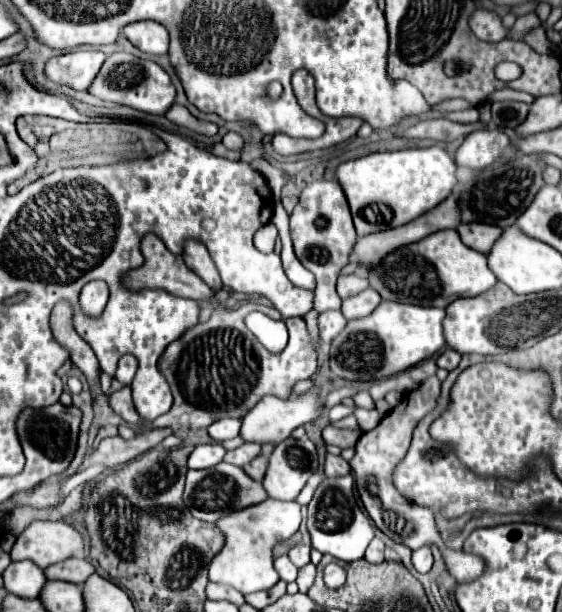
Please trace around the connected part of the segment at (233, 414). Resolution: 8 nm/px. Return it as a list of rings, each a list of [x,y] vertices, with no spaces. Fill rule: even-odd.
[[[248,302],[238,310],[214,306],[210,320],[192,326],[164,350],[158,368],[168,380],[174,396],[174,404],[168,414],[156,418],[154,422],[142,422],[128,386],[110,396],[110,406],[114,412],[136,428],[206,428],[220,418],[242,418],[266,394],[288,398],[298,380],[312,378],[316,372],[316,354],[310,350],[306,324],[302,318],[288,318],[288,346],[280,354],[270,354],[244,326],[244,316],[252,310],[262,310],[270,318],[280,320],[278,310],[254,302]]]

